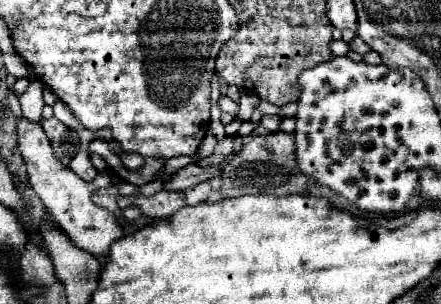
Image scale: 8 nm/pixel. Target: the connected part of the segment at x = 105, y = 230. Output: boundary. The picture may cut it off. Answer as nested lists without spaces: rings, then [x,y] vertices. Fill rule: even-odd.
[[[26,118],[18,120],[18,148],[20,148],[24,162],[26,162],[26,168],[28,168],[28,180],[32,184],[32,188],[36,190],[36,194],[40,196],[40,200],[44,202],[46,212],[50,214],[54,224],[62,232],[68,234],[68,238],[74,242],[74,246],[78,246],[94,256],[108,256],[110,244],[124,236],[122,226],[118,224],[118,220],[114,218],[112,212],[96,206],[90,196],[98,188],[112,186],[110,174],[100,172],[92,182],[82,180],[80,176],[76,176],[68,166],[64,166],[54,156],[50,140],[46,138],[42,126],[28,122]]]

